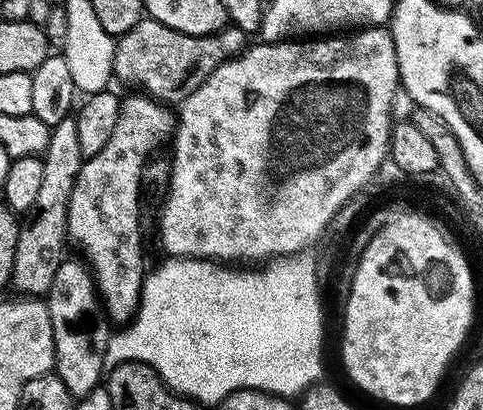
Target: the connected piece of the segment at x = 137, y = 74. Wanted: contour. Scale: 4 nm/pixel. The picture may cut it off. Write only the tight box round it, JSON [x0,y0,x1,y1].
[122,19,250,107]

